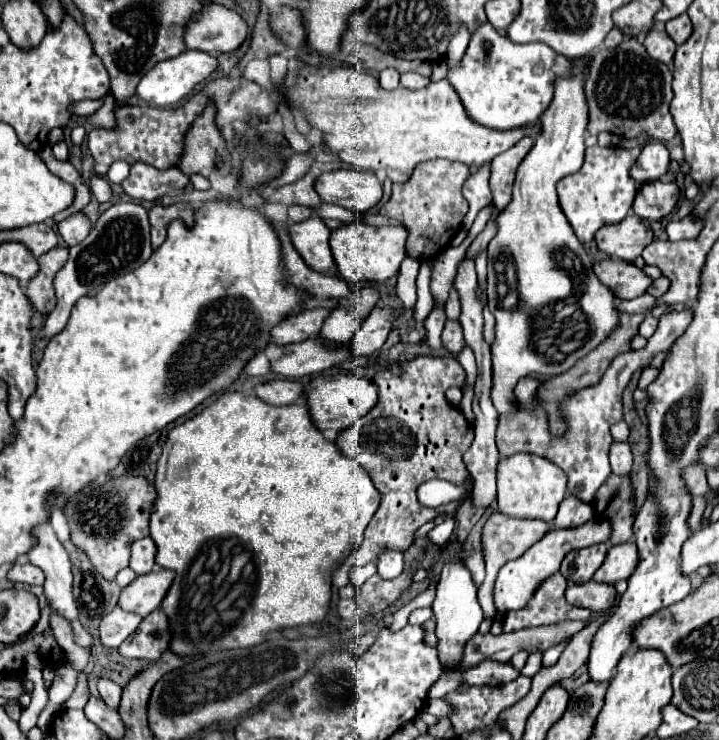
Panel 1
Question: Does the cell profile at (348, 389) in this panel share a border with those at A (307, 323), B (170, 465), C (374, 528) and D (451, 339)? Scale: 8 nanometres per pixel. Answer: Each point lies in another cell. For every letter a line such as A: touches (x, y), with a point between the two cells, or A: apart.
A: apart
B: touches (310, 415)
C: touches (376, 403)
D: apart

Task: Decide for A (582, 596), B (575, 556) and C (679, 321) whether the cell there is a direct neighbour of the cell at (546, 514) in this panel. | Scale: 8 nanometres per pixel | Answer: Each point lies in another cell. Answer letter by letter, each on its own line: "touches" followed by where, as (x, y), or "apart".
A: apart
B: apart
C: touches (544, 458)

